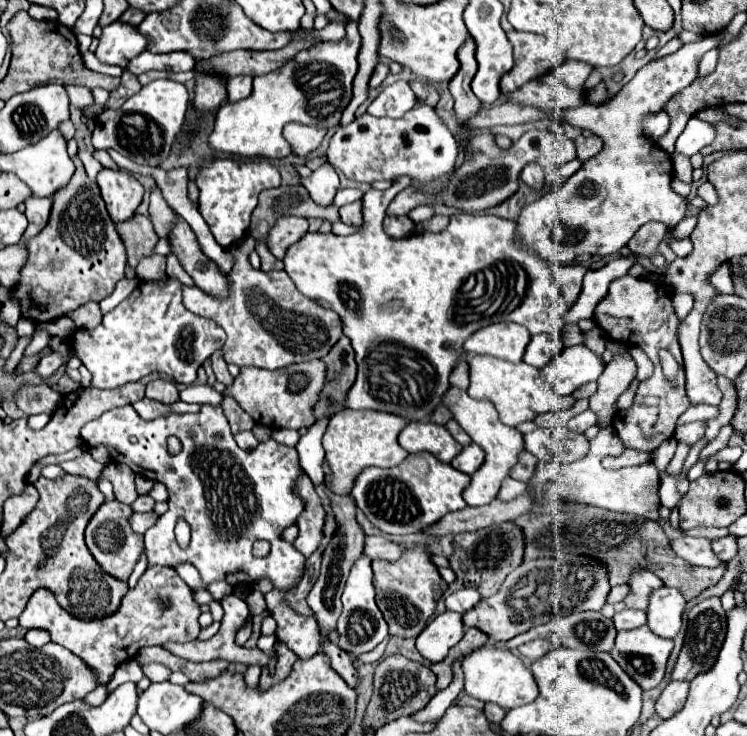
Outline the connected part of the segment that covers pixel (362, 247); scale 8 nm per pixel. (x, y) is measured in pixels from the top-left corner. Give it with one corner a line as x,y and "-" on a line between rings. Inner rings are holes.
397,178
389,190
379,192
375,188
369,188
365,192
365,196
363,196
363,226
357,232
353,232
349,236
333,236
333,234
321,234
321,232
311,234
311,232
307,232
299,242
289,246
283,262
285,262
285,272
291,276
291,280
295,282
295,286
297,286
297,290
301,294
305,294
307,298
313,298
317,304
321,304
325,308
331,308
331,310
335,310
339,314
339,318
343,322
343,334
351,340
351,346
355,350
355,360
357,360
357,380
355,380
355,386
351,386
351,390
347,392
343,408
349,408
349,410
371,408
371,410
389,412
389,414
395,414
395,416
401,416
401,418
429,418
435,412
435,408
441,404
443,394
447,392
449,374
453,372
453,368
461,360
465,360
467,352
463,350
463,342
473,332
477,332
479,328
489,326
493,322
517,322
517,324
523,324
531,334
549,332
549,334
561,336
565,332
563,314
567,312
567,306
565,306
565,300
563,300
563,296
559,292
559,282
551,272
551,264
527,254
525,250
521,250
513,242
515,228
517,228
517,224
513,220
505,220
505,218
497,218
497,216
483,216
483,214
457,214
457,216
451,216
449,226
445,230
437,232
437,234
421,232
419,236
415,234
415,236
407,236
407,238
401,238
401,240
389,238
383,230
383,219
386,217
387,207
391,202
391,198
397,192
401,192
403,188
407,188
409,184
411,182
407,182
407,178
-
469,280
475,280
475,284
473,284
473,288
469,292
465,292
463,286

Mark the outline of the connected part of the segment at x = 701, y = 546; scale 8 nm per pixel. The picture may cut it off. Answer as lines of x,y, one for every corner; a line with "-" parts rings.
681,536
671,540
671,548
679,558
693,566
719,566
721,560
711,552
711,542
707,538
691,538
691,536

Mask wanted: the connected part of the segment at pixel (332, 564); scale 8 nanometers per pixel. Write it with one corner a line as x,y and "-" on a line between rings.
329,492
331,498
331,506
333,512
339,520
339,532
335,534
335,538
331,540
329,548
323,552
323,562
321,562
321,574
319,580
315,582
313,590
307,596
307,604
311,606
311,610
315,612
315,618
319,622
319,630
323,638
329,638
329,634
337,628
337,618
341,614
341,594
343,594
343,586
347,582
347,574
351,570
351,566
355,564
355,560
363,554
363,540
365,534
361,530
361,526
355,520
355,502
349,496
335,496
333,492

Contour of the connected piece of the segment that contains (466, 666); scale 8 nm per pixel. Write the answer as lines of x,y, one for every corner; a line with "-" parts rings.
483,646
465,658
461,668
465,676
465,692
477,700
495,702
503,706
505,710
511,710
511,708
529,704
537,698
537,682
531,670
527,670
525,664
509,650
497,650
497,648

